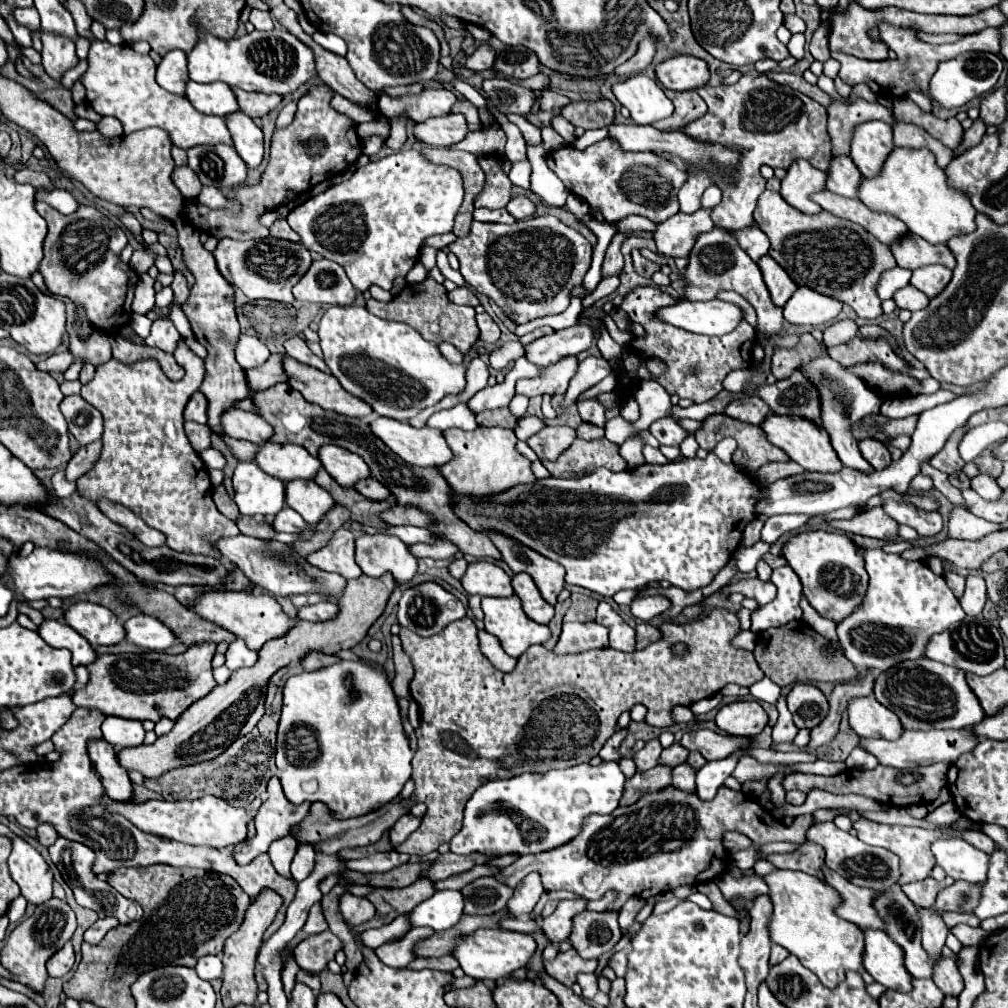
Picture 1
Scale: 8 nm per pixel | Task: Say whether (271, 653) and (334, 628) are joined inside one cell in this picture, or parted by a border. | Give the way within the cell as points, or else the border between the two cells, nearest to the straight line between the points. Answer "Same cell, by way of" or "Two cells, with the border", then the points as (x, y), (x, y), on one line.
Same cell, by way of (302, 640)

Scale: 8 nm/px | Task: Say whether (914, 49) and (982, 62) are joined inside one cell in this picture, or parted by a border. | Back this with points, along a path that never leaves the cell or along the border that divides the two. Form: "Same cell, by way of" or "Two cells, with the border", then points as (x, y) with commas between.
Two cells, with the border (927, 92), (927, 87), (934, 70), (937, 70), (937, 67), (943, 61), (948, 61), (948, 58), (973, 51), (996, 53), (1002, 56)

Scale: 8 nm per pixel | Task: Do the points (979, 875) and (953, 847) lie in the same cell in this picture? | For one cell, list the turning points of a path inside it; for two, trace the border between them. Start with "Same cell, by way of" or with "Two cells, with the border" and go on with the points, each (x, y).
Same cell, by way of (965, 861)

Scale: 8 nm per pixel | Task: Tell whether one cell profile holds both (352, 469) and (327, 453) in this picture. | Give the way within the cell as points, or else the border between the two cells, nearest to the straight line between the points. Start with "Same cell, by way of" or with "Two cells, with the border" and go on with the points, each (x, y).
Same cell, by way of (337, 464)

